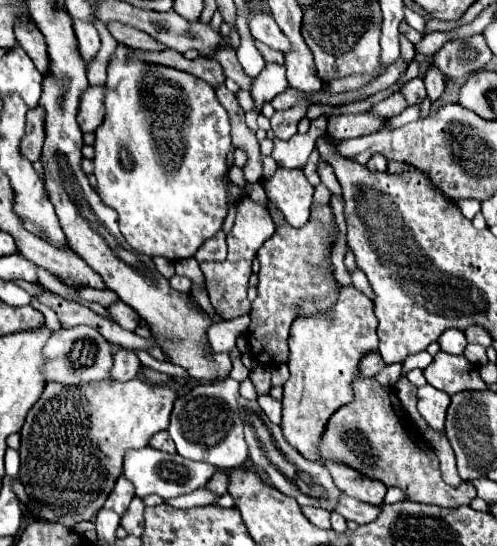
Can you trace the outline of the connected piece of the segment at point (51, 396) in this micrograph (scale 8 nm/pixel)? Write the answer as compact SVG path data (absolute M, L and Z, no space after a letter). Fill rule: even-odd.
M140 379L132 381L96 381L80 383L72 389L64 385L46 385L40 399L26 415L26 423L20 431L20 473L18 479L28 495L28 513L32 517L60 523L72 529L80 521L90 521L104 505L116 477L122 473L122 459L128 449L146 447L150 437L162 429L168 429L170 411L176 401L176 391L166 385L150 385Z

